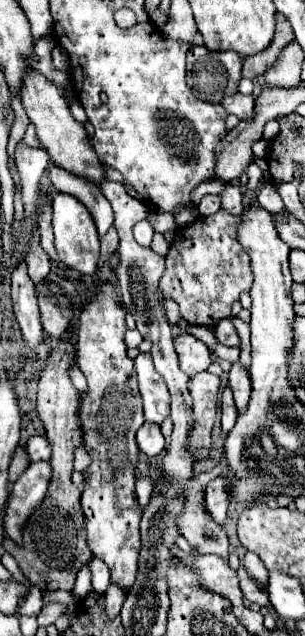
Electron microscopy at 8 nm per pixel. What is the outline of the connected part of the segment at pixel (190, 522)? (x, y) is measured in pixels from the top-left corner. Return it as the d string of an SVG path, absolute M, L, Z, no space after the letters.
M190 480L186 488L186 512L182 520L178 520L178 528L182 528L182 536L198 554L228 558L228 538L222 526L204 512L204 492L194 480Z

